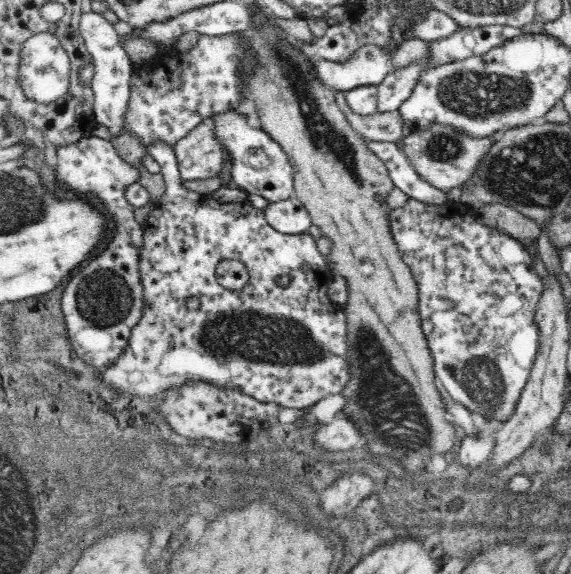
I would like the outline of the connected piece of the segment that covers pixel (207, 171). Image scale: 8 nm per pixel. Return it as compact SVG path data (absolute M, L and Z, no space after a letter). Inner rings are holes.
M211 120L195 126L173 146L173 150L181 178L187 184L195 180L219 178L223 168L229 164L229 150L223 146L223 142L219 142L215 122Z

